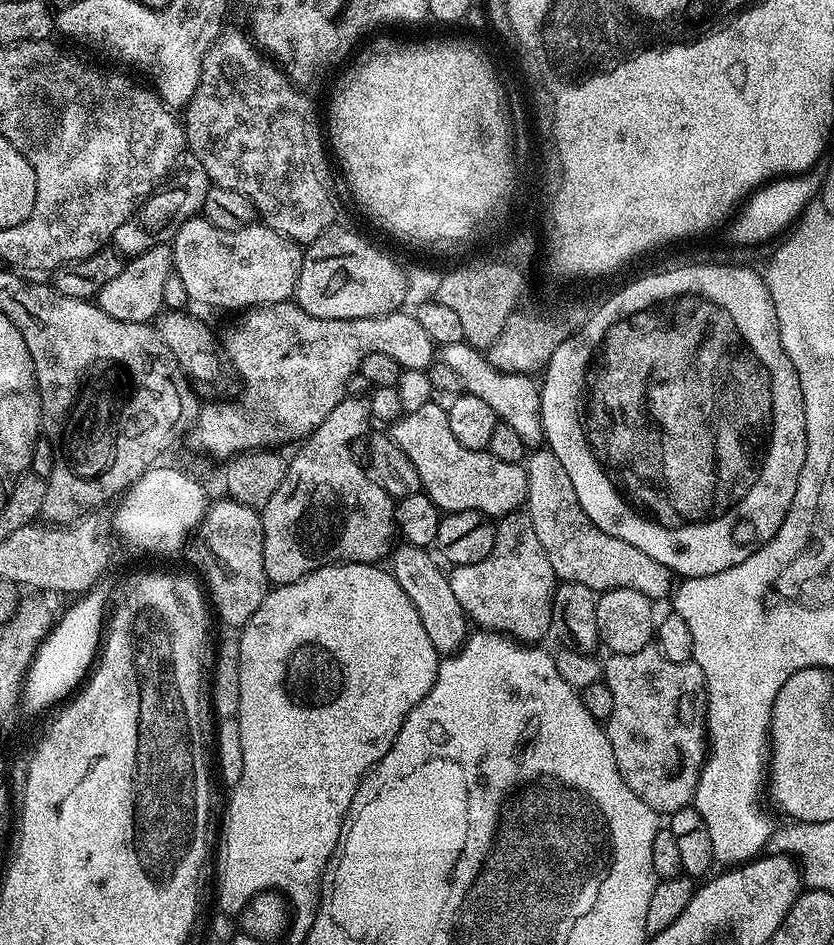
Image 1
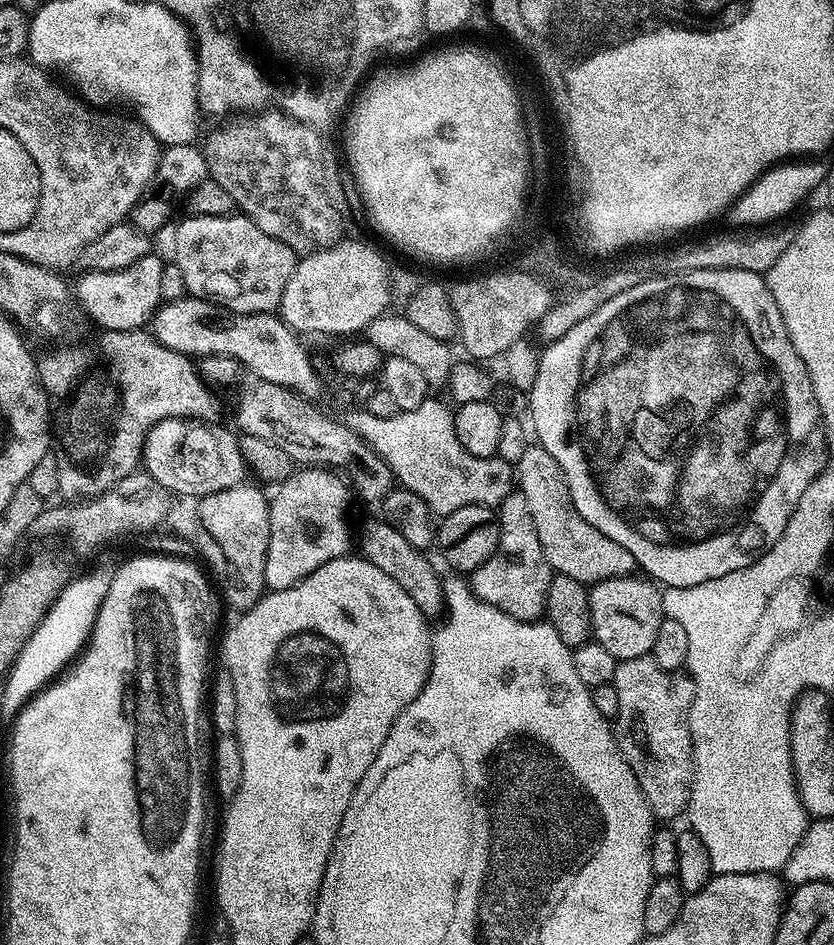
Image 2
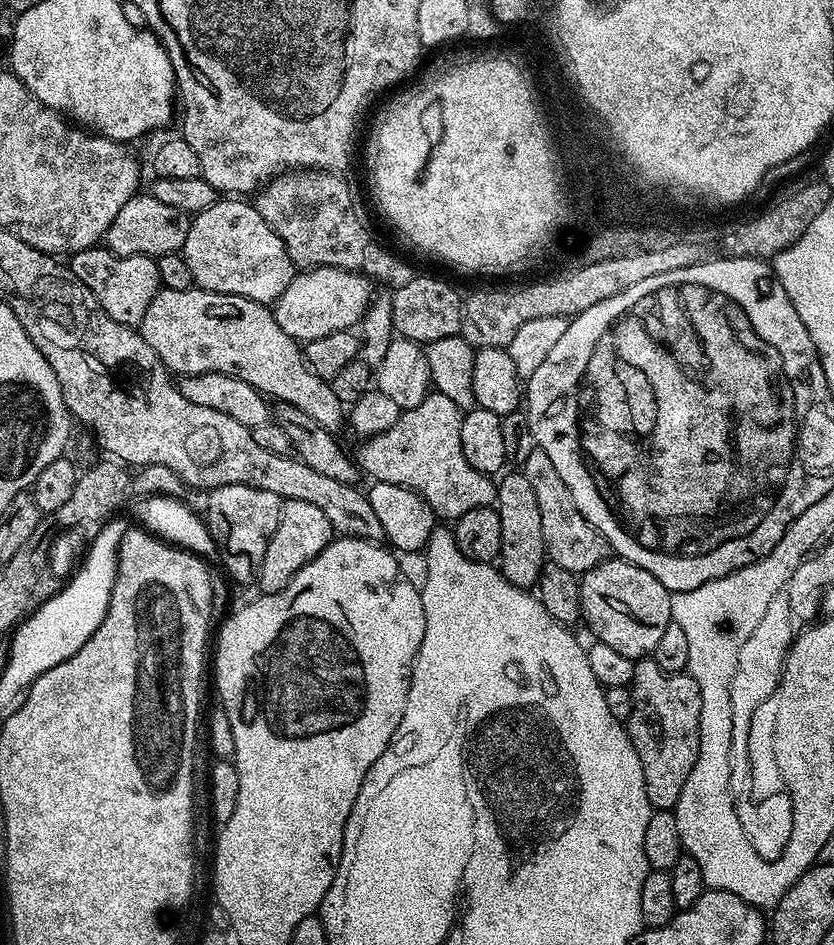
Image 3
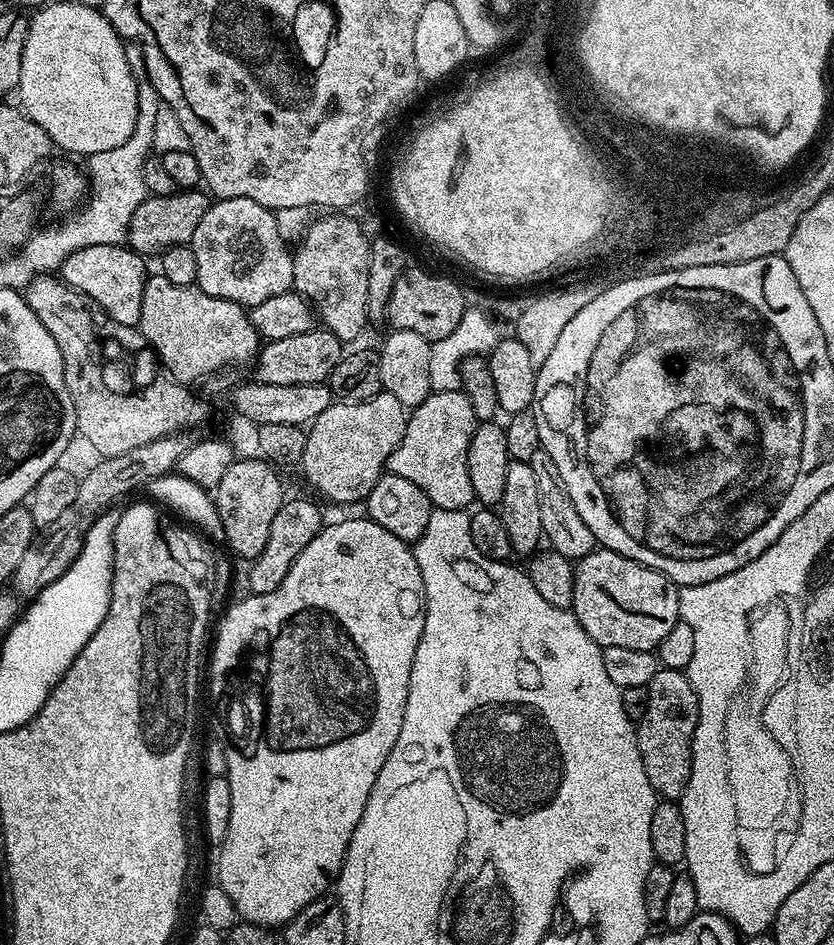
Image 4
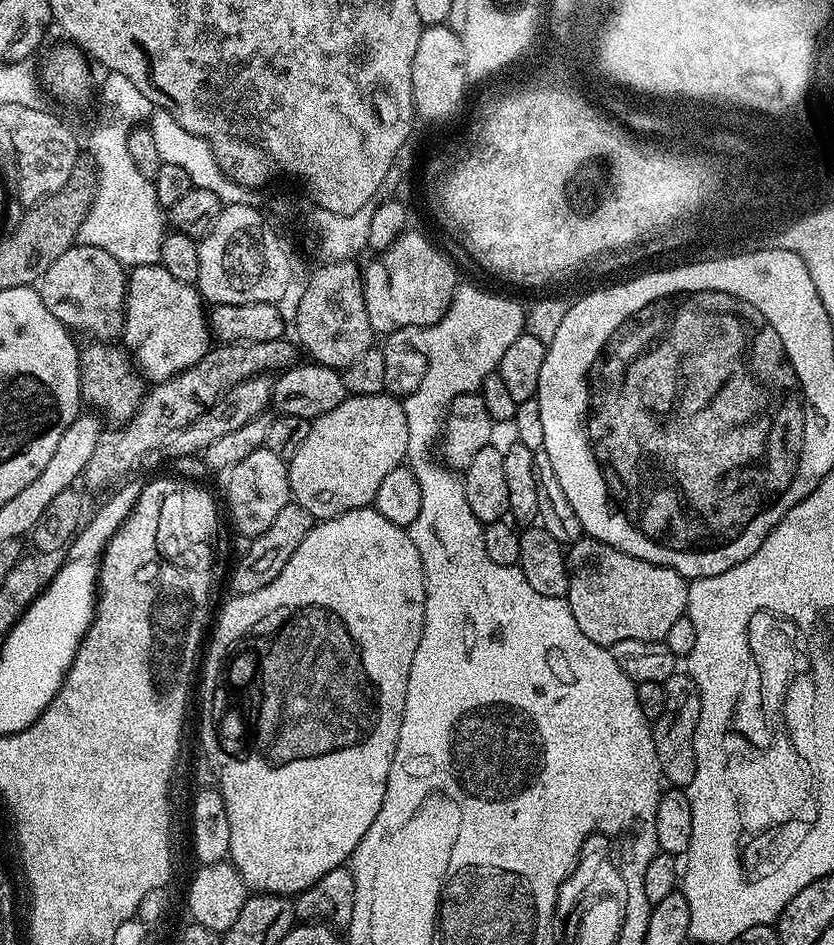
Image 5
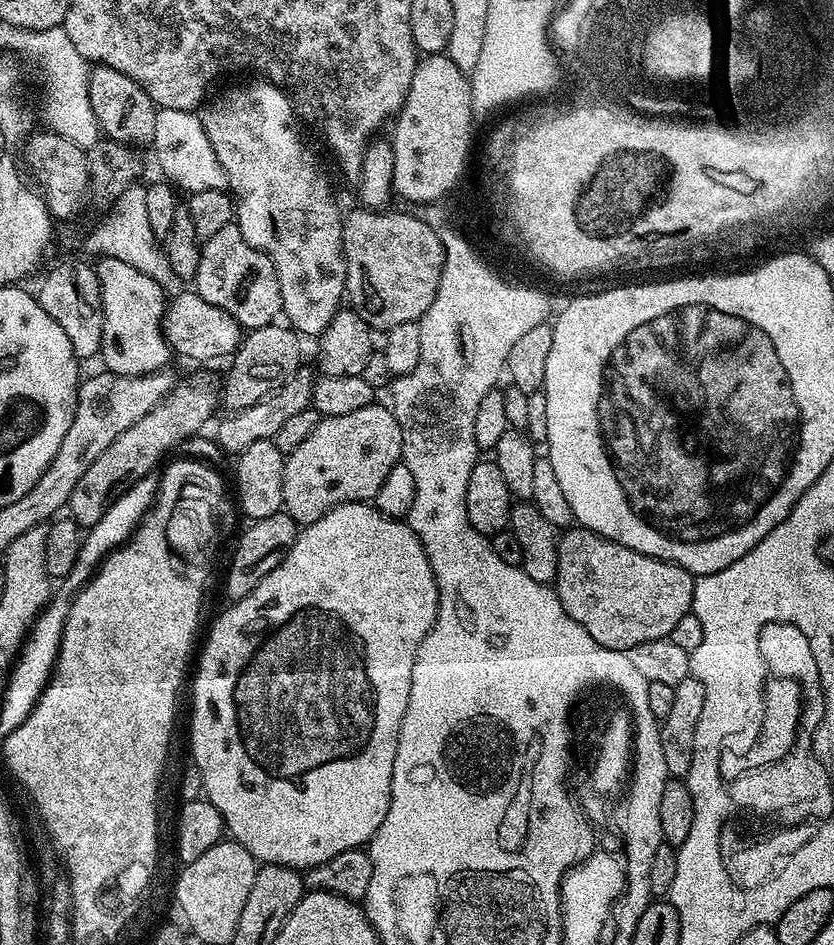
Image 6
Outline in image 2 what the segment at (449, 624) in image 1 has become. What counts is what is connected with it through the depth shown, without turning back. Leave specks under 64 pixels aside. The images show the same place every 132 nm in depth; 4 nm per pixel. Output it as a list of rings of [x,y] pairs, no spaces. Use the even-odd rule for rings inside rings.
[[[379,515],[368,516],[360,524],[360,549],[359,555],[365,560],[369,560],[382,574],[390,574],[410,598],[418,606],[418,610],[425,618],[439,617],[444,612],[444,585],[442,576],[432,569],[432,564],[427,560],[425,553],[419,548],[410,546],[394,526],[390,526]]]

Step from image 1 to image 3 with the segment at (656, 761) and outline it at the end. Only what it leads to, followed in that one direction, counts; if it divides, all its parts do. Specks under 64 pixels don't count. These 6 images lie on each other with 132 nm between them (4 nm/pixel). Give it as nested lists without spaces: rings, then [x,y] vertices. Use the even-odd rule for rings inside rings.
[[[650,658],[635,661],[636,669],[632,675],[632,713],[626,722],[628,737],[638,750],[638,758],[642,762],[642,774],[646,778],[646,798],[653,809],[675,809],[678,798],[682,794],[682,786],[686,786],[686,778],[690,778],[690,770],[694,770],[694,762],[700,756],[700,711],[702,698],[698,690],[698,682],[684,672],[664,672]]]

